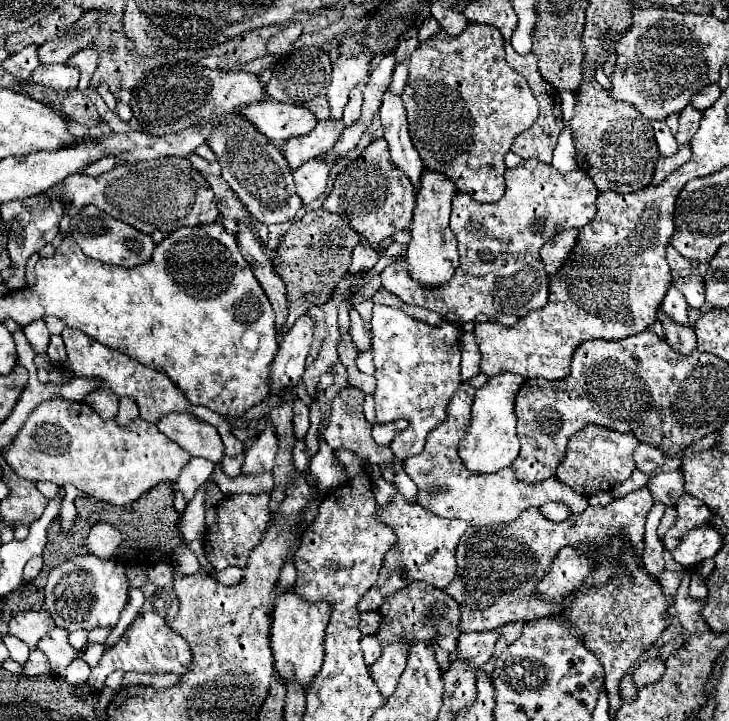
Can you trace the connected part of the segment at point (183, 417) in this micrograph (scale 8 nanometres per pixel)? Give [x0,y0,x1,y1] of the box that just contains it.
[156,414,224,464]

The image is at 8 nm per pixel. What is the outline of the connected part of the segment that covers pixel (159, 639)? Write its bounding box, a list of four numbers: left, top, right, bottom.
[88,612,190,690]

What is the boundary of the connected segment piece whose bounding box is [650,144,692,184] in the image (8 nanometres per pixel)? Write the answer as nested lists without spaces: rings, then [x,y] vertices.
[[[684,144],[684,146],[680,146],[680,150],[678,150],[674,156],[670,156],[670,158],[660,156],[650,184],[660,184],[660,182],[664,182],[666,176],[670,176],[672,172],[676,172],[676,168],[680,168],[686,160],[690,160],[690,154],[692,154],[692,152],[690,152],[690,146]]]

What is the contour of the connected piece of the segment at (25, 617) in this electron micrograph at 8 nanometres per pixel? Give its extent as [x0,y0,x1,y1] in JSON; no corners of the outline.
[10,610,56,650]

